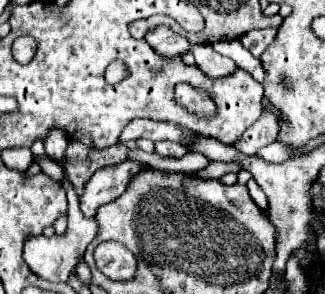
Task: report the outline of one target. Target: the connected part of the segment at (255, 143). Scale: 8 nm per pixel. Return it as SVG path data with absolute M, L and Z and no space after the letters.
M262 97L262 115L256 121L256 125L250 125L244 135L234 144L234 146L247 155L254 155L260 147L266 147L270 143L277 141L279 126L276 117L271 113L270 99Z

